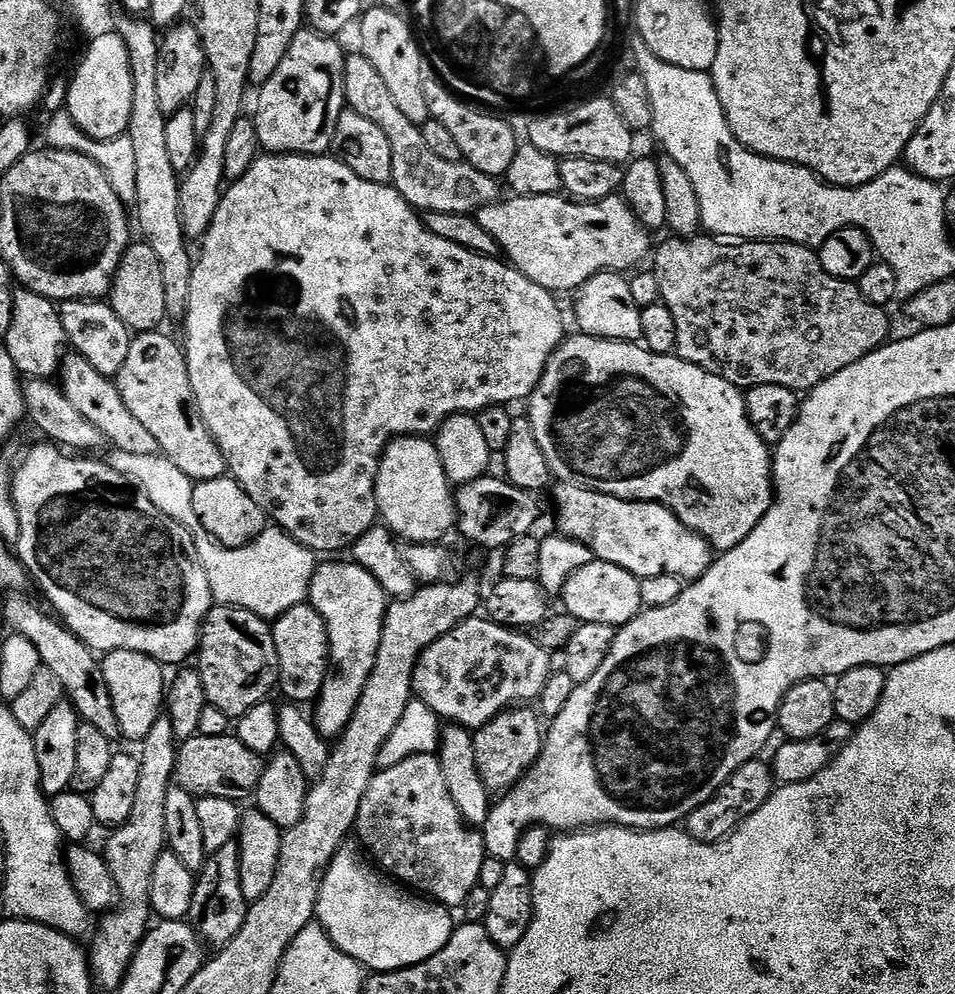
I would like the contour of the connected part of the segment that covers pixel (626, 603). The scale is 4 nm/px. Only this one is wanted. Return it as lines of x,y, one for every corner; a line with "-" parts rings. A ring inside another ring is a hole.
594,558
582,566
582,570
575,572
567,583
562,593
564,608
580,624
606,622
606,626
619,630
645,611
640,581
641,577
630,574
630,570
622,570
622,566

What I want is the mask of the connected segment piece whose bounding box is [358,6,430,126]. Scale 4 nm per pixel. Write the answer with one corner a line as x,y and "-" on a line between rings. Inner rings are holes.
379,6
371,8
369,7
358,20
359,51
366,58
370,58
374,70
378,70
378,75
382,77
386,91
394,97
398,110
402,110
402,114
406,114
412,124
422,126
430,117
426,106
426,90
422,90
426,60
420,51
420,45
417,44
417,33
411,23
408,25
399,16
399,11

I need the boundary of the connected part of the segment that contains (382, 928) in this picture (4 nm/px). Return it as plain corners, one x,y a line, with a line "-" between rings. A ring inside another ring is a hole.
346,842
336,852
320,887
316,903
315,919
328,932
329,938
338,946
338,950
350,954
350,958
354,958
373,973
409,968
438,954
438,950
442,950
442,946
446,946
446,942
452,937
453,913
435,900
425,898
401,886
395,879
389,878
379,867
373,866
369,857
355,843
353,844

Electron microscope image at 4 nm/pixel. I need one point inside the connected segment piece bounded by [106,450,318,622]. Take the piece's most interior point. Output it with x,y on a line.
272,574

